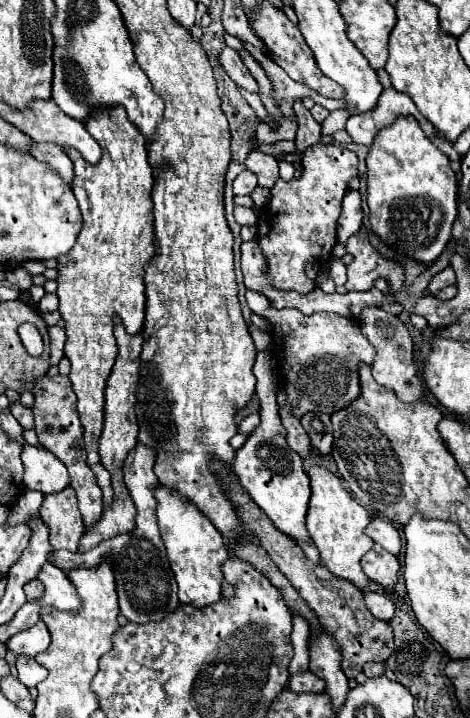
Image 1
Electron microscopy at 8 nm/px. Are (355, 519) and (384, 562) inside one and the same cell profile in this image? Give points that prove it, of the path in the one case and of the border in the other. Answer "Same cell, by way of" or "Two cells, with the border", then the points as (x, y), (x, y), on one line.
Two cells, with the border (370, 580), (363, 571), (361, 559), (374, 544)

